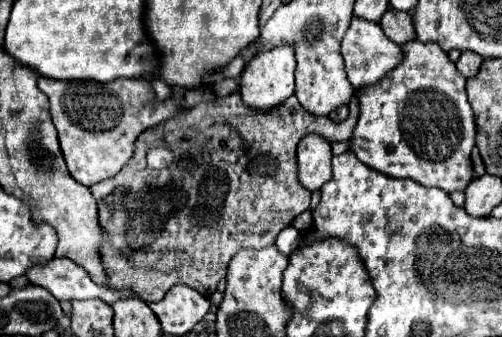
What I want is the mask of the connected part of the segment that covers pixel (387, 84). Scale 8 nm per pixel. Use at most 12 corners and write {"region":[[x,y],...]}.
{"region":[[437,44],[357,90],[349,148],[447,194],[473,178],[467,80]]}

